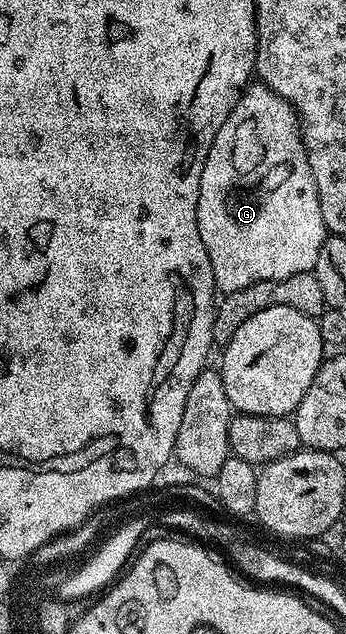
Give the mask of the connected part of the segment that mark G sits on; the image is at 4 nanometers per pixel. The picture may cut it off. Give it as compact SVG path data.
M251 83L243 89L242 97L232 107L228 119L224 119L224 127L220 127L204 159L198 192L198 226L219 294L240 291L240 287L261 281L288 279L288 275L308 273L314 268L328 230L324 215L320 215L320 199L308 167L302 126L294 108L266 85Z

